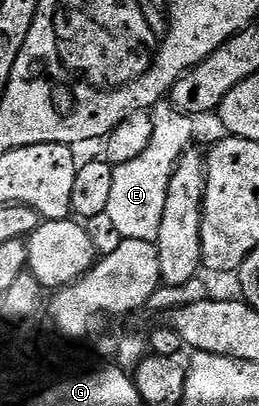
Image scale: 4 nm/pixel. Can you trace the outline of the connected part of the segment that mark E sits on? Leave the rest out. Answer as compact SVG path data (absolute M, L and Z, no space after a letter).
M161 101L151 108L154 133L139 157L119 163L113 168L113 188L105 218L109 219L118 237L128 240L155 242L164 214L166 195L177 163L185 151L193 146L197 120L182 113L171 101Z

